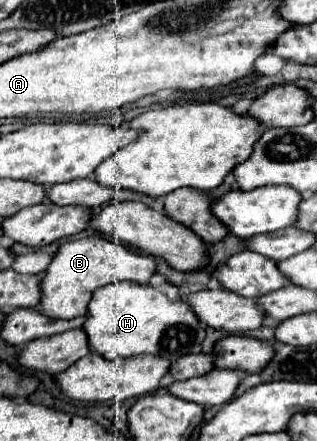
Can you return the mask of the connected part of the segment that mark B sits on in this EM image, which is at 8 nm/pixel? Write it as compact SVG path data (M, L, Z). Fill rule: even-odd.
M93 236L93 238L81 238L71 240L59 246L53 262L47 268L47 276L41 282L43 298L39 304L39 310L51 318L77 318L87 314L87 306L91 300L91 294L107 284L133 280L133 282L149 282L149 278L155 274L157 264L155 258L149 254L139 254L115 240Z

